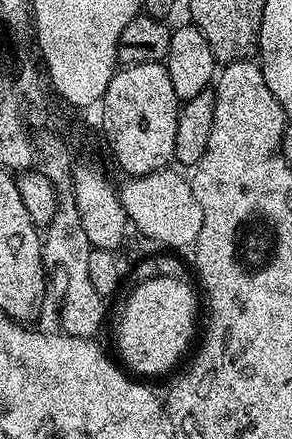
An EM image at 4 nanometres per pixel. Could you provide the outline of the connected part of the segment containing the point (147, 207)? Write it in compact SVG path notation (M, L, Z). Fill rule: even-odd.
M171 169L154 171L150 175L140 175L127 178L123 186L119 186L118 197L124 209L126 218L142 235L147 235L154 243L163 243L163 248L189 248L198 239L202 224L202 210L194 196L193 186L182 175L177 175Z

